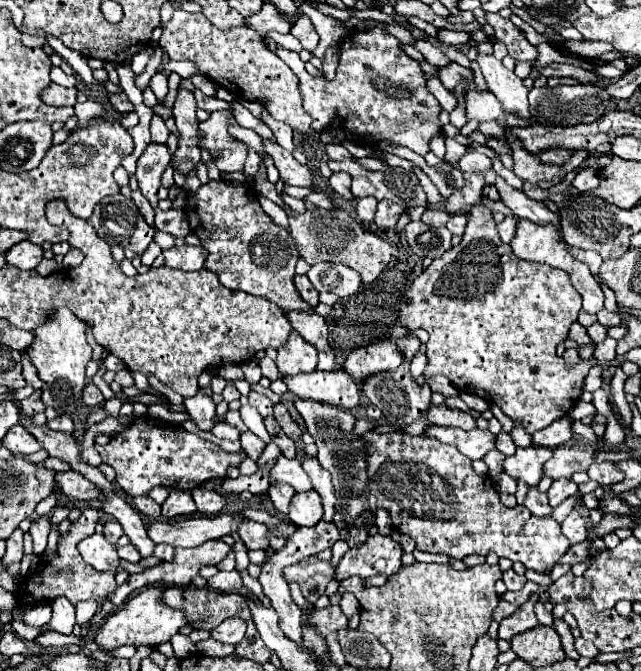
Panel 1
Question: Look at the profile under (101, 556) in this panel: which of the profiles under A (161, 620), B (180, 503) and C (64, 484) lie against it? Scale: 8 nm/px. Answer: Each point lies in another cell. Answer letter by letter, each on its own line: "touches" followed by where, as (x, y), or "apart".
A: apart
B: apart
C: apart

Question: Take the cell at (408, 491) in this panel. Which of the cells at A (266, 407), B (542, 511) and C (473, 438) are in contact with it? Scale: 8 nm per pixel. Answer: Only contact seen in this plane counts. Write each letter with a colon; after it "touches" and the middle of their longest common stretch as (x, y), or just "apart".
A: apart
B: touches (534, 513)
C: touches (448, 444)

